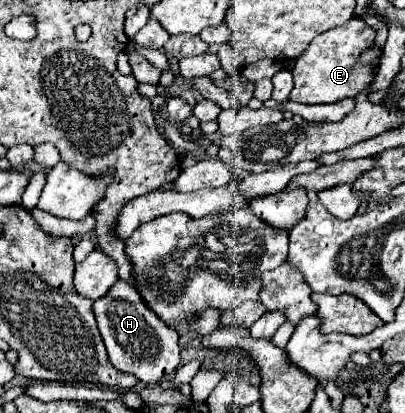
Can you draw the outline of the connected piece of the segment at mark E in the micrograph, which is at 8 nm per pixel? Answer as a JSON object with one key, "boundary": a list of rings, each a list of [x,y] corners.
{"boundary":[[[353,17],[345,25],[339,25],[335,29],[317,35],[303,51],[303,55],[295,61],[295,69],[293,69],[295,87],[291,91],[291,101],[309,103],[309,105],[337,103],[345,97],[355,97],[357,93],[367,91],[377,73],[379,59],[365,65],[359,61],[359,57],[365,49],[373,47],[373,41],[375,41],[375,29],[371,29],[363,19],[357,17]]]}

